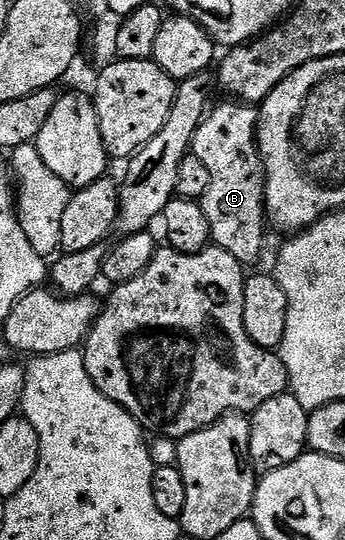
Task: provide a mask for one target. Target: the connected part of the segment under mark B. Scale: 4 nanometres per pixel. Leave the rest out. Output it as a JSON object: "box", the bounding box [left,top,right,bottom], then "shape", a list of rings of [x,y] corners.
{"box":[192,102,266,266],"shape":[[[230,102],[223,108],[211,107],[196,130],[192,155],[208,169],[208,194],[200,201],[208,218],[210,239],[228,250],[244,266],[262,252],[266,244],[266,171],[258,152],[258,108],[245,102]]]}

